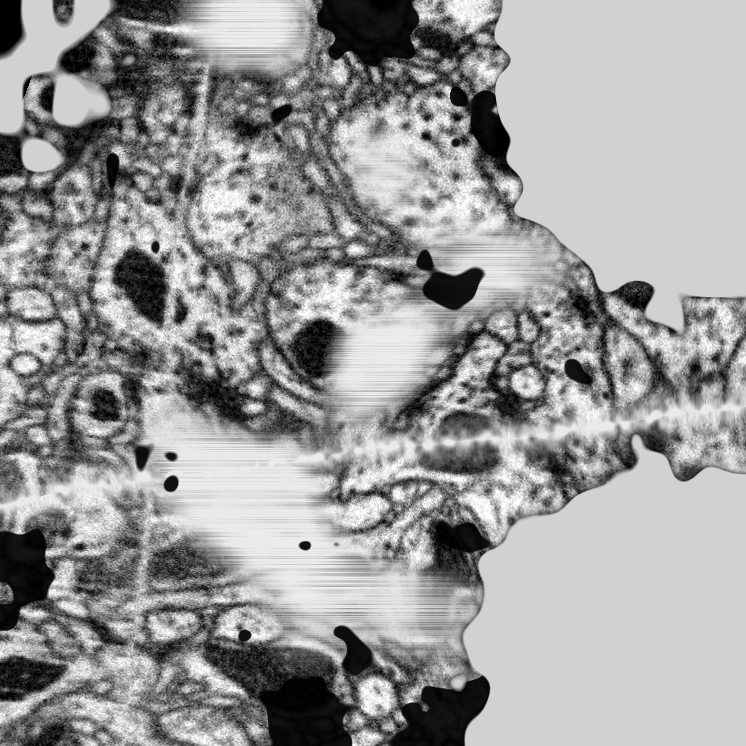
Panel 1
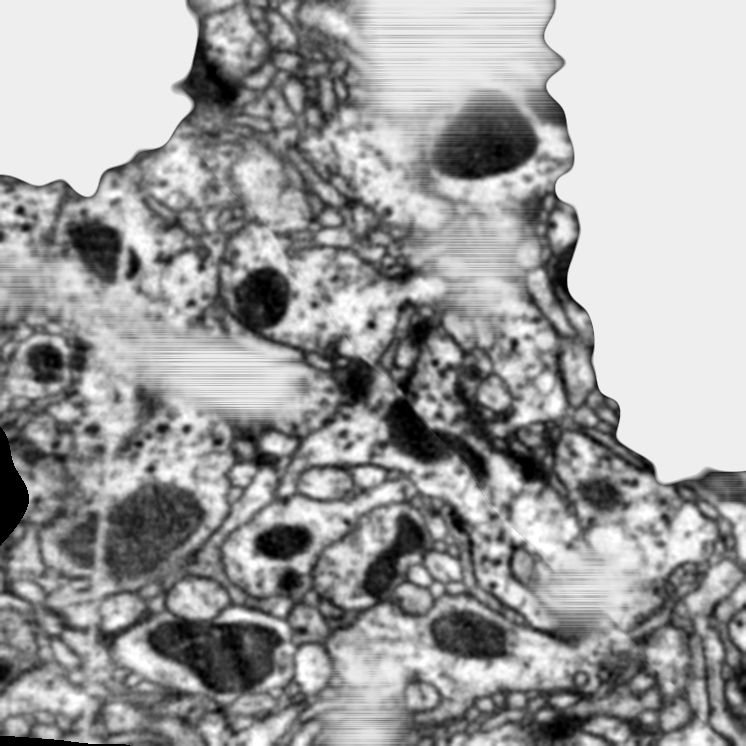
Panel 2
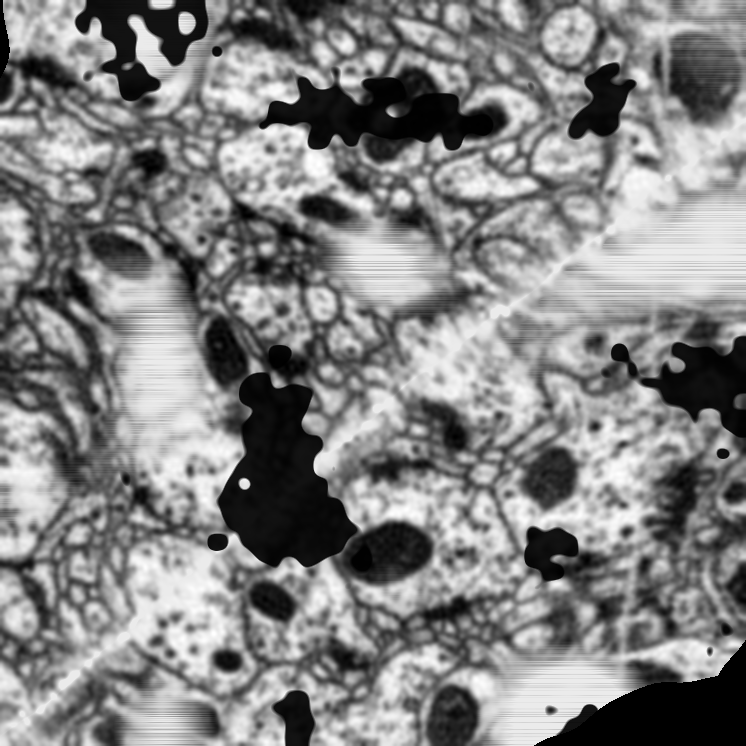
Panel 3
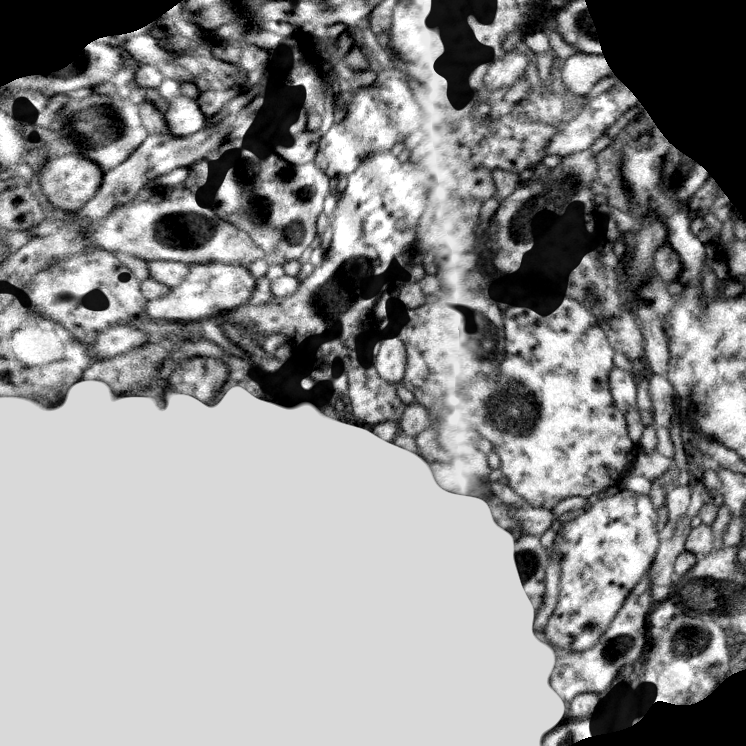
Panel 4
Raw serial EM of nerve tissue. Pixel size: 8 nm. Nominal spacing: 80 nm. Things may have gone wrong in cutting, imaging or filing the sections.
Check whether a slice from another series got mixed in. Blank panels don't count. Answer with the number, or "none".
none

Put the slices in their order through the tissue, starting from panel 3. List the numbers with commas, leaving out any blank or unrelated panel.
3, 4, 1, 2

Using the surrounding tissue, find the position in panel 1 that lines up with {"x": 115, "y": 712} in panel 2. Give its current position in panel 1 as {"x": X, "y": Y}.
{"x": 158, "y": 722}

